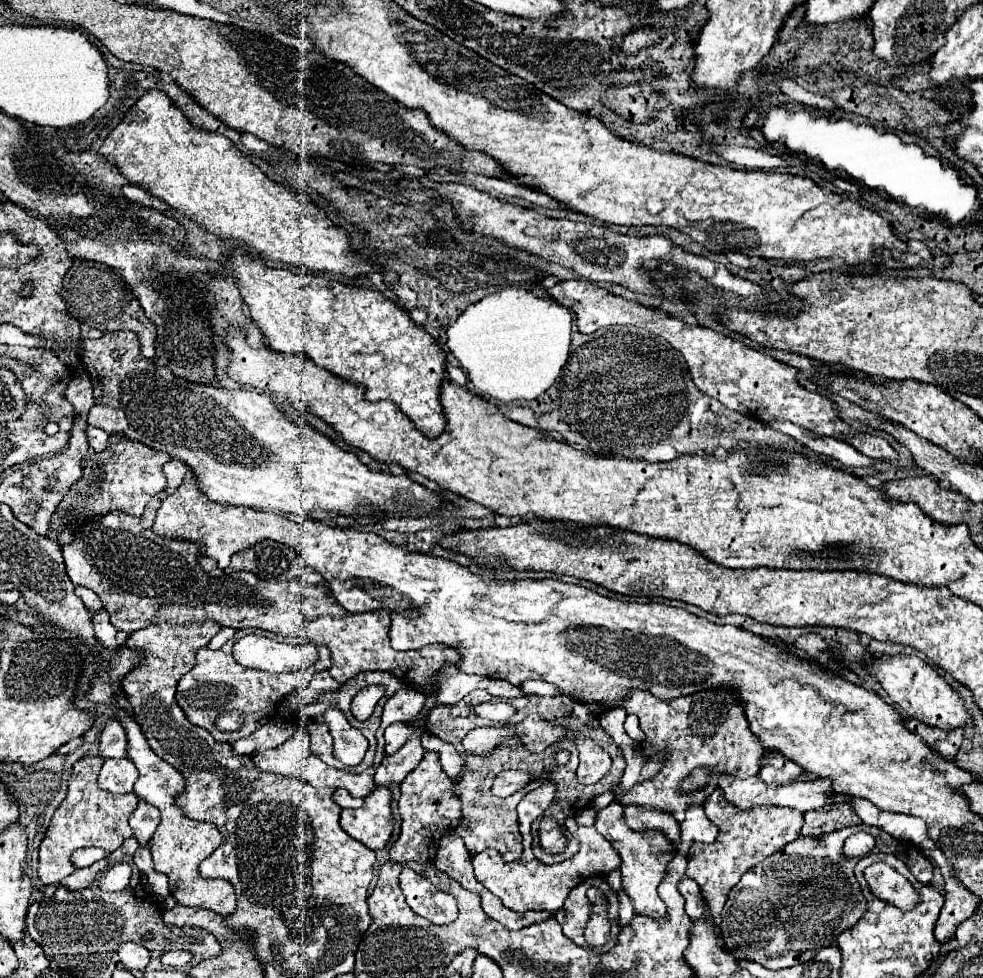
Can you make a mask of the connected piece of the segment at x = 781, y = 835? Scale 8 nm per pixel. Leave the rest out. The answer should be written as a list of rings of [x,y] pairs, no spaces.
[[[715,788],[715,792],[705,800],[703,806],[707,818],[719,828],[719,834],[713,844],[701,844],[701,842],[691,844],[687,852],[685,874],[687,878],[693,878],[701,886],[701,892],[709,902],[711,918],[715,920],[715,926],[719,926],[721,918],[719,914],[727,902],[729,890],[757,862],[761,862],[775,850],[799,838],[799,830],[803,826],[803,814],[799,814],[799,810],[787,810],[779,806],[755,806],[751,810],[739,810],[723,798],[723,790],[719,788]]]

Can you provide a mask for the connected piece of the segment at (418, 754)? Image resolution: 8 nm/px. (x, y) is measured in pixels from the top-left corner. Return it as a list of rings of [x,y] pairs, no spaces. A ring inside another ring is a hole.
[[[409,738],[395,754],[385,756],[375,772],[375,784],[395,790],[401,786],[405,776],[417,768],[419,760],[423,758],[423,746],[419,738]]]

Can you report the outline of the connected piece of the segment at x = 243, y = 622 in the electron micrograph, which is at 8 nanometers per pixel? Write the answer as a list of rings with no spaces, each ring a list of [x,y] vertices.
[[[111,512],[103,518],[93,518],[91,522],[81,524],[75,530],[75,542],[63,546],[63,560],[71,582],[75,586],[85,586],[93,590],[101,598],[105,610],[111,616],[111,624],[117,630],[135,632],[151,624],[165,624],[165,622],[189,624],[197,620],[215,620],[221,626],[231,626],[235,630],[263,628],[279,636],[301,636],[309,638],[315,644],[325,644],[331,650],[333,664],[329,668],[329,674],[341,684],[365,670],[385,670],[393,672],[393,676],[403,680],[407,686],[427,686],[427,682],[433,682],[433,674],[439,670],[439,666],[457,664],[459,660],[455,648],[441,644],[429,644],[423,646],[421,650],[407,650],[407,652],[393,650],[389,644],[391,620],[389,614],[383,610],[351,614],[343,606],[331,602],[321,588],[307,584],[305,580],[265,582],[259,580],[253,572],[233,572],[229,576],[211,578],[207,572],[199,570],[197,558],[199,558],[199,544],[177,542],[155,534],[145,534],[139,518],[123,512]]]

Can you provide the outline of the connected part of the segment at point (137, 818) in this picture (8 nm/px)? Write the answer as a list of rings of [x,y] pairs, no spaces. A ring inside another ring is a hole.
[[[139,800],[139,806],[135,808],[135,812],[129,818],[129,826],[141,846],[149,846],[149,840],[157,828],[159,820],[161,820],[159,810],[155,806],[147,804],[145,800]]]

